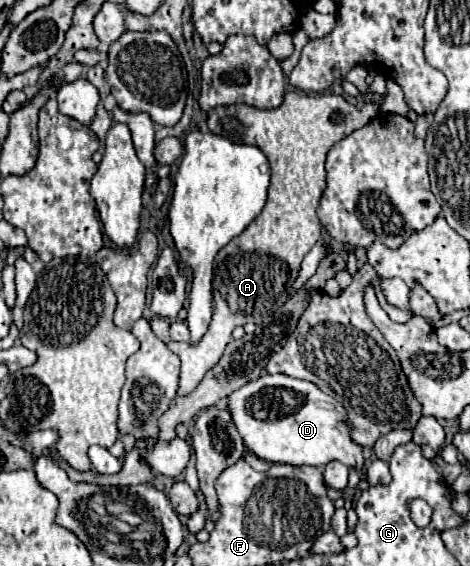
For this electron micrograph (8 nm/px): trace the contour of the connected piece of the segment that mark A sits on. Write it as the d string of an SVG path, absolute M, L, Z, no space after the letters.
M286 92L284 102L278 108L258 110L248 104L216 106L208 114L208 130L216 136L224 136L236 144L258 146L272 168L272 180L268 188L268 202L262 214L238 236L234 236L214 260L214 316L208 332L200 342L168 342L168 348L180 356L180 388L178 396L188 396L200 384L204 374L214 368L230 340L236 326L252 320L254 324L266 322L266 316L278 310L280 302L290 292L292 282L300 270L302 258L320 240L320 220L316 216L316 204L326 188L324 160L332 144L362 128L376 116L380 94L368 94L364 112L336 94L308 96L300 92Z

